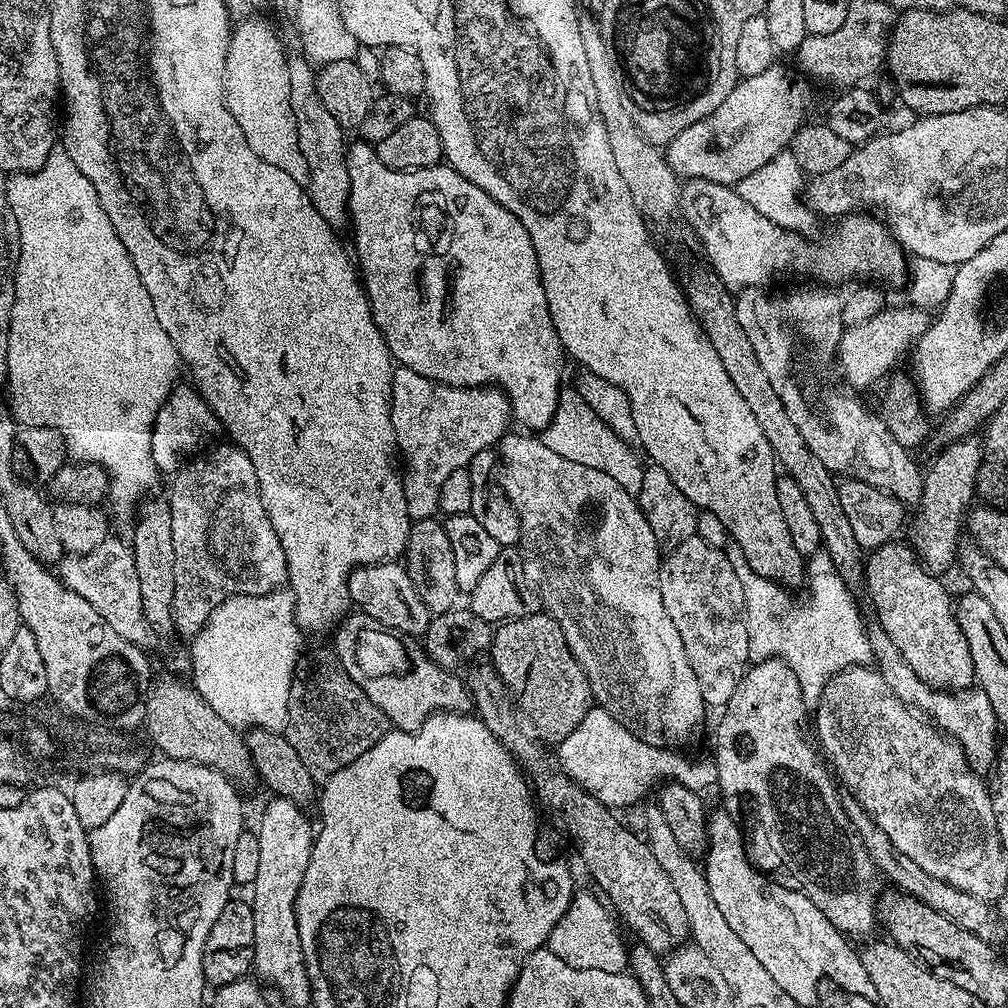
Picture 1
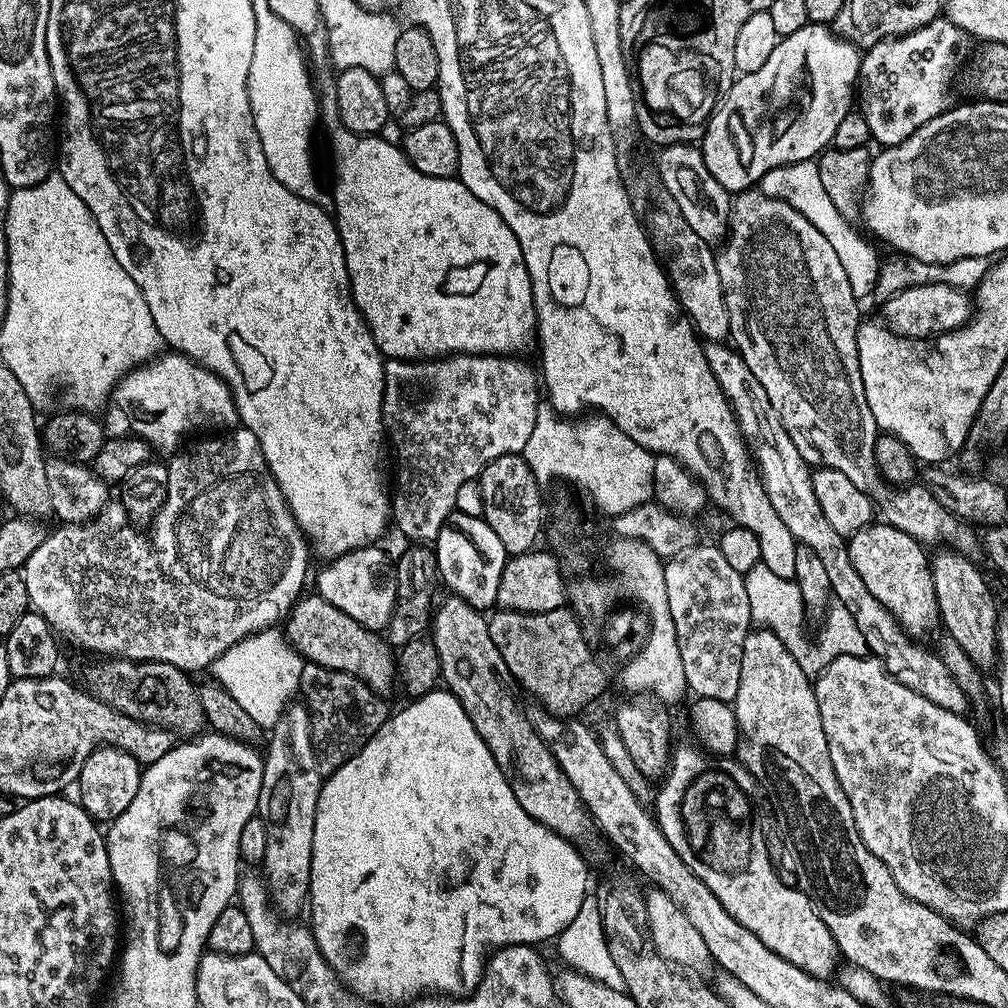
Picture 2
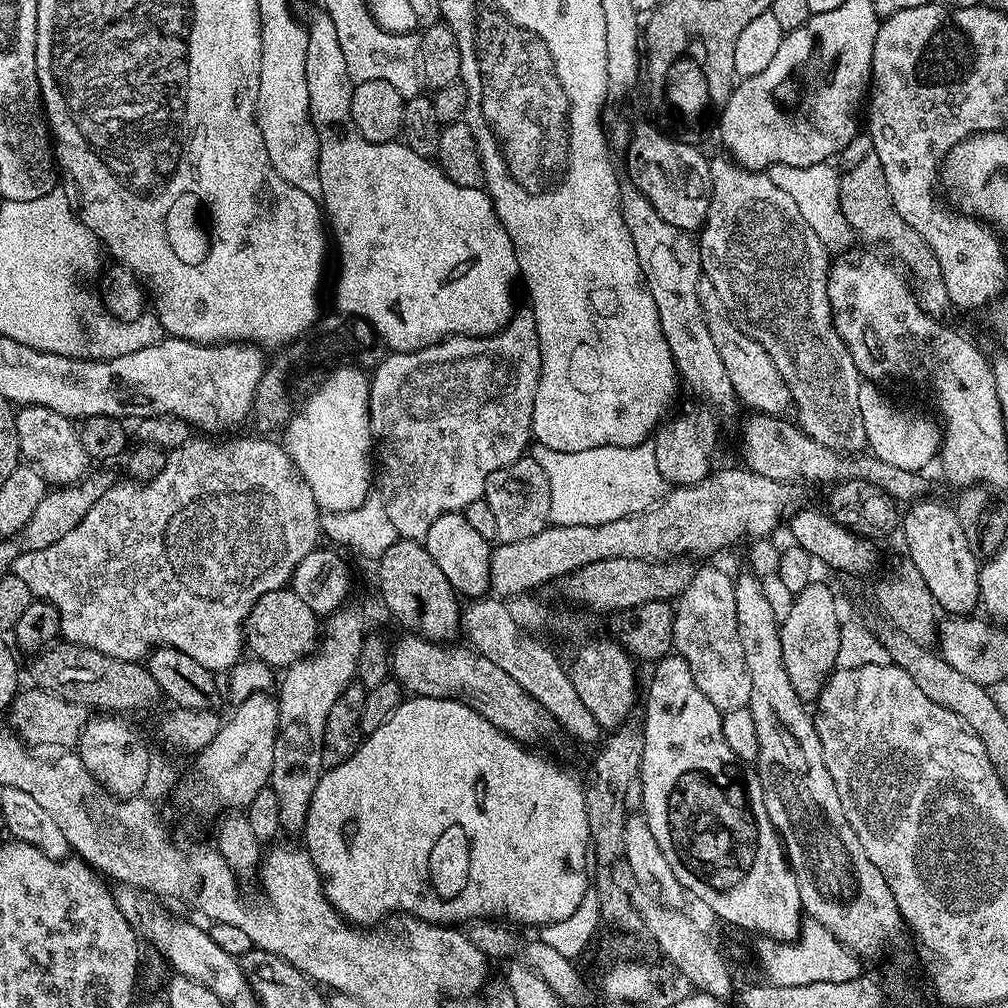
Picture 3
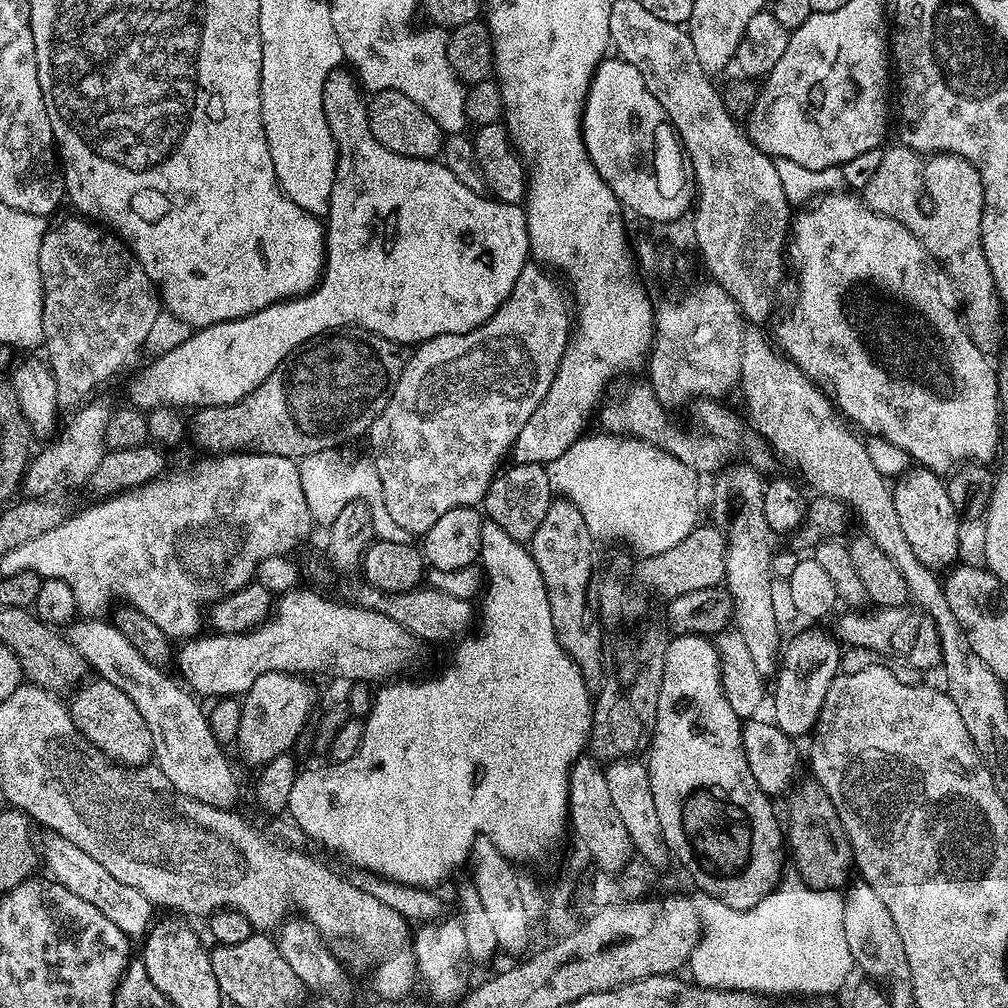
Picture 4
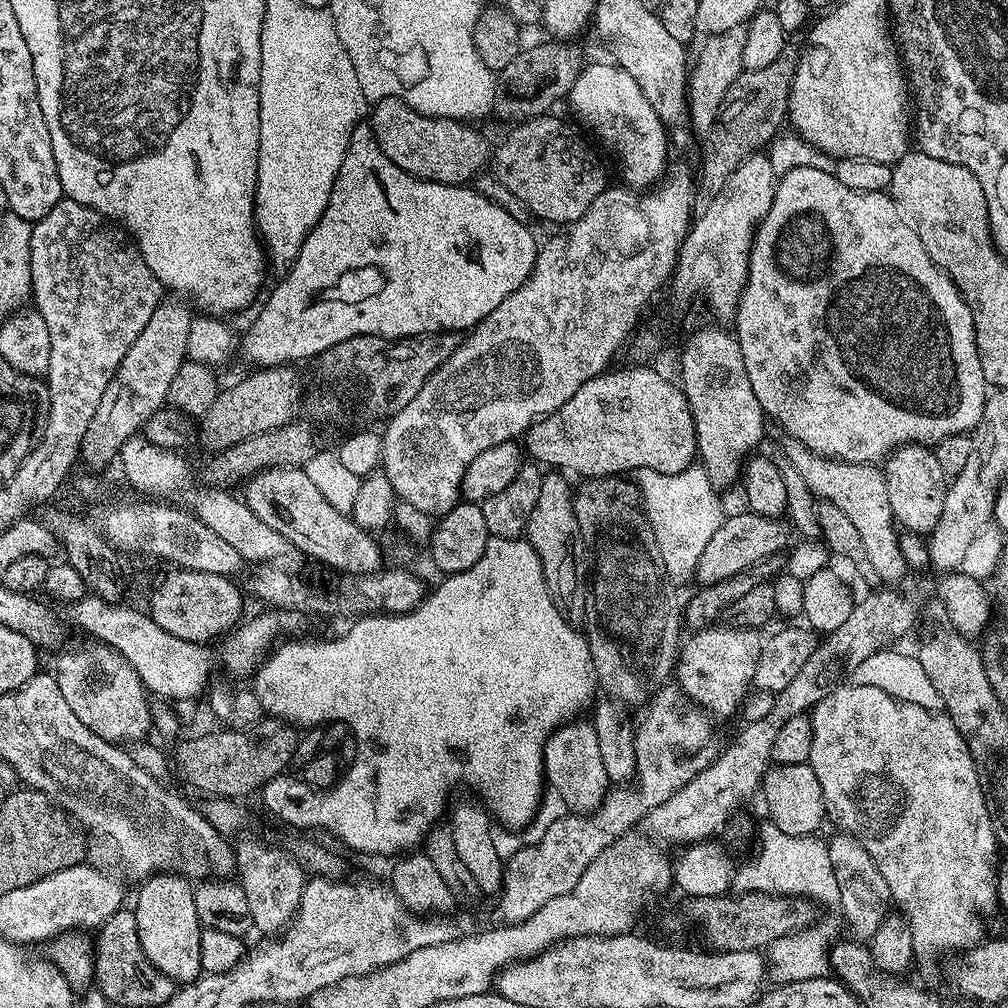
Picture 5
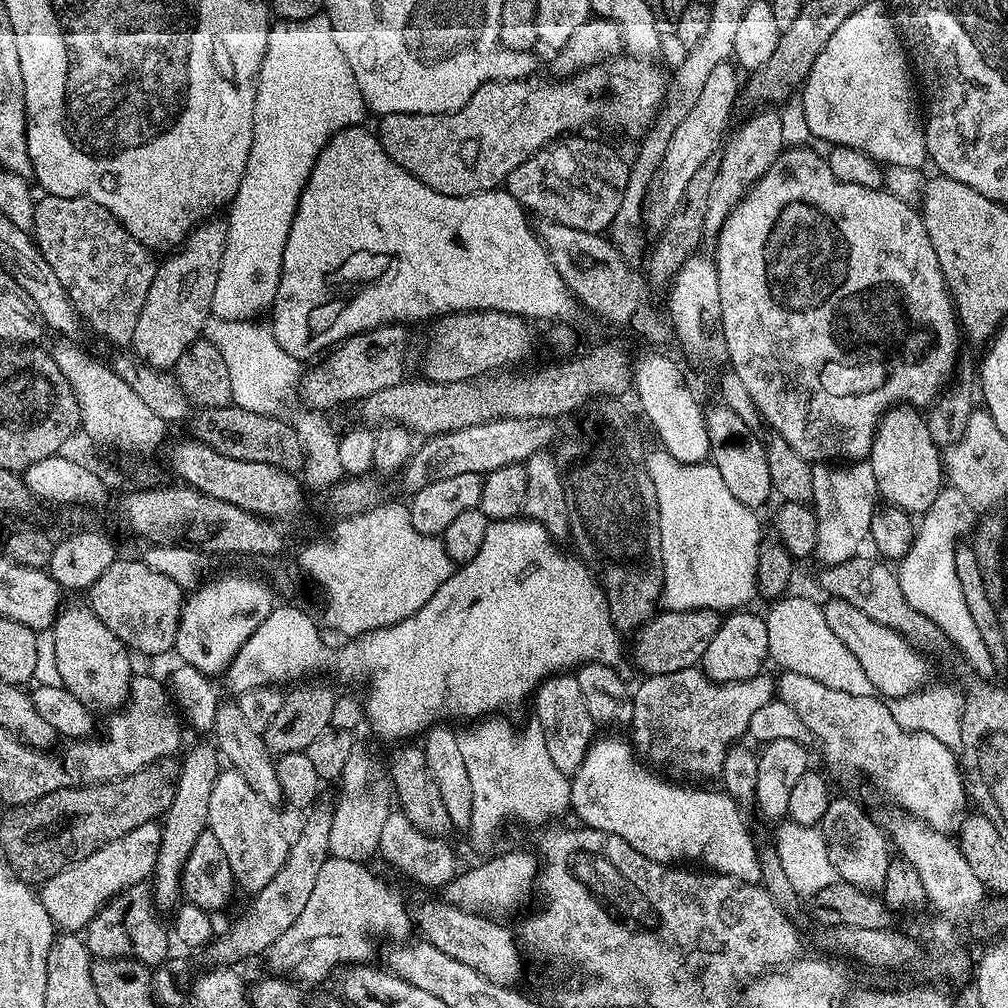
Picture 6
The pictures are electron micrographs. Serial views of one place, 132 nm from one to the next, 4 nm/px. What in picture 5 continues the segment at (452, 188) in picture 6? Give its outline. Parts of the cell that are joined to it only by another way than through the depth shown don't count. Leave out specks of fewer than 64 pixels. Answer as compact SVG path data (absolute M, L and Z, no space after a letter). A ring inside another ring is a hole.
M393 96L377 100L371 105L370 127L373 138L386 158L390 158L390 162L406 170L406 174L417 176L419 180L464 186L490 160L490 144L488 148L488 140L476 129L478 127L463 120L424 116Z

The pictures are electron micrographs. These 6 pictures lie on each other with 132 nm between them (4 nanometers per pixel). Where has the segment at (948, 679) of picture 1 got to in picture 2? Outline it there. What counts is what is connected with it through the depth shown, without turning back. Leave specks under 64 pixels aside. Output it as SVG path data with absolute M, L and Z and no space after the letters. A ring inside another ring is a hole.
M883 522L869 524L848 540L850 562L854 562L854 570L858 570L863 584L913 638L924 638L927 632L941 627L930 556L924 552L925 545L910 538L910 534Z

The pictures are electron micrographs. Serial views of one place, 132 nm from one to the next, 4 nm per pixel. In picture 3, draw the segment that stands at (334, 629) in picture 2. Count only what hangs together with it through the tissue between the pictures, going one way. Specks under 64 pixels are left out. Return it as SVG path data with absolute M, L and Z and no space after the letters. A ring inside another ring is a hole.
M288 586L270 590L270 594L262 594L262 598L258 598L244 621L247 651L273 670L286 669L291 666L293 660L300 660L315 652L321 635L321 617L316 615L314 610L310 610Z

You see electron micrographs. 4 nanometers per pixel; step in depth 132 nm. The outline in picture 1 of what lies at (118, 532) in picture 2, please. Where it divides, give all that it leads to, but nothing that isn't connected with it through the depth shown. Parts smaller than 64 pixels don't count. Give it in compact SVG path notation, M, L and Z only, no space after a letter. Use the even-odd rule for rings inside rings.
M231 442L217 443L209 447L203 454L187 461L179 472L171 477L172 496L167 497L168 505L172 511L172 541L174 542L174 570L176 571L176 593L172 603L172 615L174 617L174 628L178 633L185 632L191 638L200 631L208 622L208 615L212 613L213 607L221 600L229 596L261 596L267 592L275 592L283 589L288 582L288 571L286 570L286 556L282 550L282 542L278 542L278 534L274 534L274 526L266 514L266 506L262 506L262 494L258 486L258 480L254 474L254 462L240 448ZM109 538L98 542L94 550L81 556L65 555L58 565L58 579L74 590L74 594L86 598L86 602L90 602L90 606L102 614L105 624L123 636L135 637L135 632L145 627L142 594L136 584L138 574L134 570L131 547L125 541L123 544L120 540Z

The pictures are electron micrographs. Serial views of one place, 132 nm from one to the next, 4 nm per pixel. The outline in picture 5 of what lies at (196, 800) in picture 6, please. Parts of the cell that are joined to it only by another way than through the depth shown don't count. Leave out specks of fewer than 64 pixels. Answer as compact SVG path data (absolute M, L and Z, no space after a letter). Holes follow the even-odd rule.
M161 872L155 876L149 876L139 885L140 893L136 896L134 911L136 925L138 926L138 942L142 944L142 950L146 958L162 974L166 974L174 982L181 985L190 983L201 975L200 966L200 933L202 925L198 918L198 910L194 910L194 888L185 876L174 872Z

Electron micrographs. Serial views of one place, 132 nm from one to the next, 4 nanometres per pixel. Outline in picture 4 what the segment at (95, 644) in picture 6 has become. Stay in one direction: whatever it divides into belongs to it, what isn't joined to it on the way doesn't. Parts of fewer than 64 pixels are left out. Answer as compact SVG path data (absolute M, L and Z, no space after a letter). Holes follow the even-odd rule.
M99 678L81 683L75 689L70 711L72 721L77 730L86 737L102 754L106 754L125 768L142 768L153 763L154 738L150 734L150 726L146 726L138 706L118 690L118 686L110 686L110 682Z

